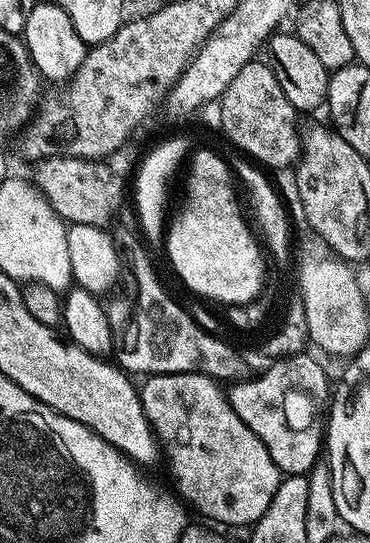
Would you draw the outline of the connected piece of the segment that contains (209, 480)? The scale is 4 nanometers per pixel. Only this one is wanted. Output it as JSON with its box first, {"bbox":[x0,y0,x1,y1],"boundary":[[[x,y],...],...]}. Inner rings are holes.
{"bbox":[138,372,282,525],"boundary":[[[201,372],[149,375],[145,380],[148,381],[144,385],[141,383],[138,388],[140,405],[162,453],[162,460],[164,456],[168,463],[168,472],[172,475],[173,486],[176,487],[175,495],[189,509],[197,508],[205,516],[205,521],[215,522],[217,525],[255,524],[262,518],[262,514],[266,514],[266,506],[270,506],[274,490],[278,490],[282,473],[274,458],[270,458],[270,450],[266,450],[258,434],[254,434],[254,430],[250,430],[250,426],[246,426],[246,422],[242,422],[242,418],[234,414],[221,385],[209,376],[203,376]]]}

